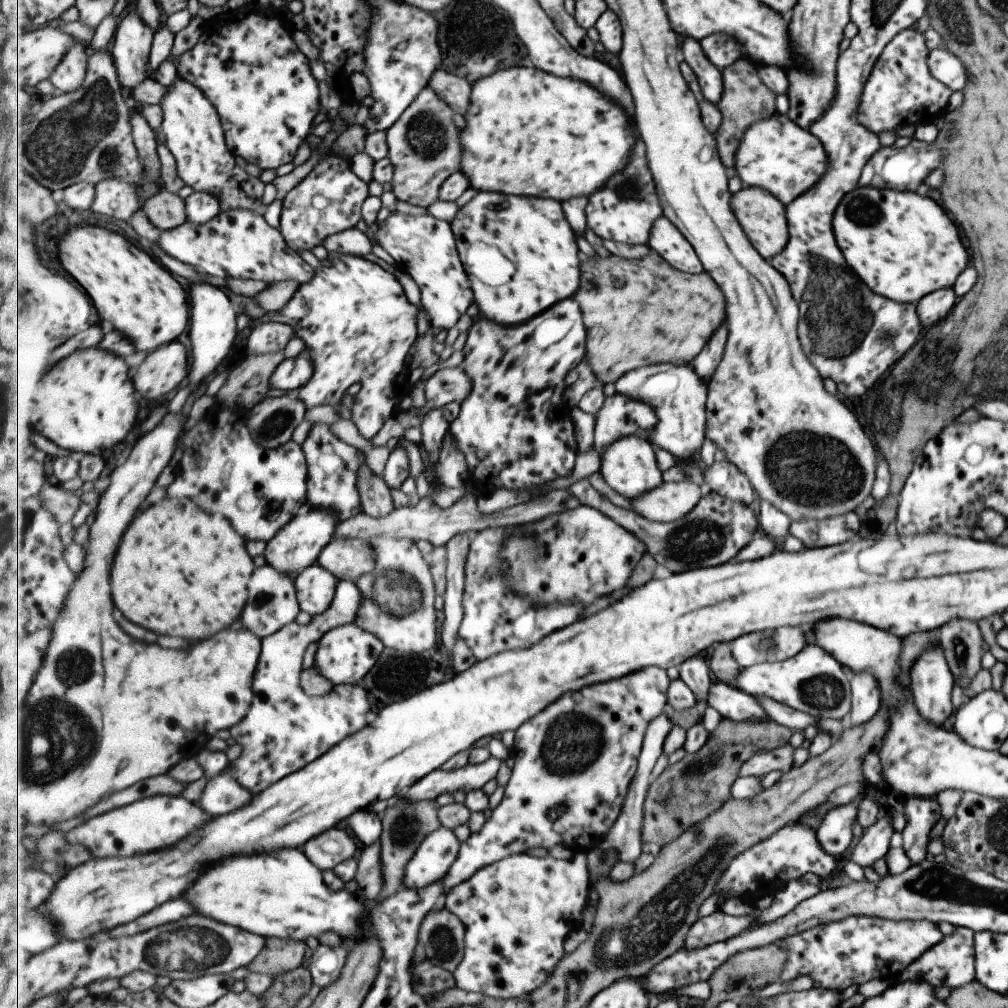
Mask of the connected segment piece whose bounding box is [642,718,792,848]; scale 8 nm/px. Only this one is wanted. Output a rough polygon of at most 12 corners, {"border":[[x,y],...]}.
{"border":[[721,719],[646,798],[642,841],[664,847],[715,814],[742,766],[790,728]]}

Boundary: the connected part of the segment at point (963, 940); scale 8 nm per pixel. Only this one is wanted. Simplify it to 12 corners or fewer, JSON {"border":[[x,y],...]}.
{"border":[[973,931],[953,932],[898,981],[954,989],[974,979]]}

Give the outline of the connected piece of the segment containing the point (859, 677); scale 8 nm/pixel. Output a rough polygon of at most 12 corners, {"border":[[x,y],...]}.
{"border":[[871,673],[850,680],[845,726],[858,727],[879,710],[878,684]]}

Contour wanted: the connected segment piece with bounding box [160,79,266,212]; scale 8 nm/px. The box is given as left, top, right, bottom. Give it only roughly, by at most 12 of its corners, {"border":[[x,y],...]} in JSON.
{"border":[[191,81],[167,88],[161,132],[178,176],[223,211],[265,209],[218,110]]}

